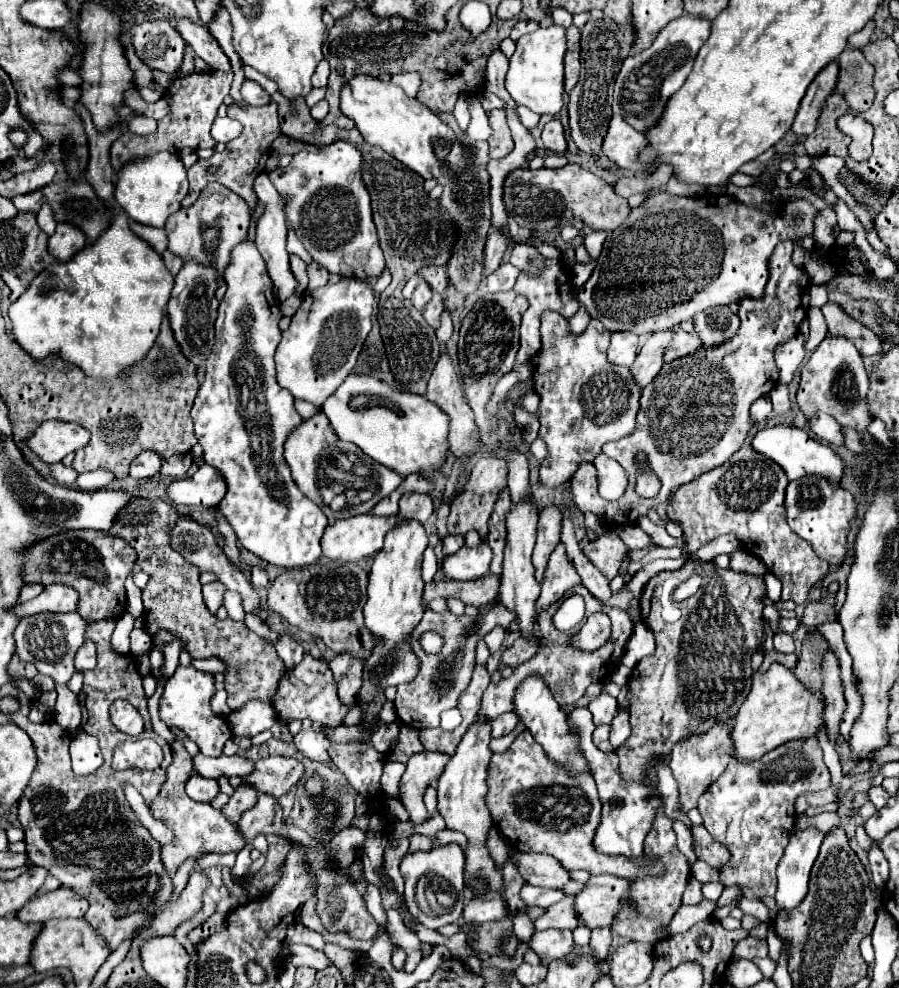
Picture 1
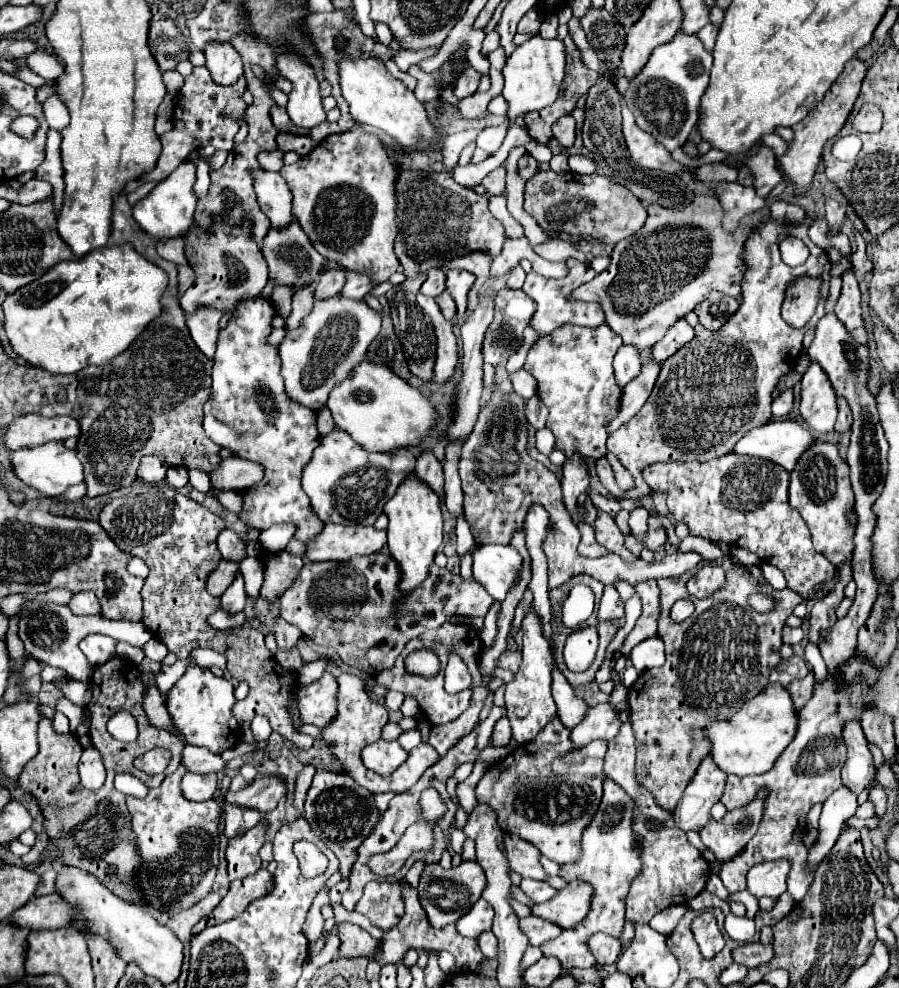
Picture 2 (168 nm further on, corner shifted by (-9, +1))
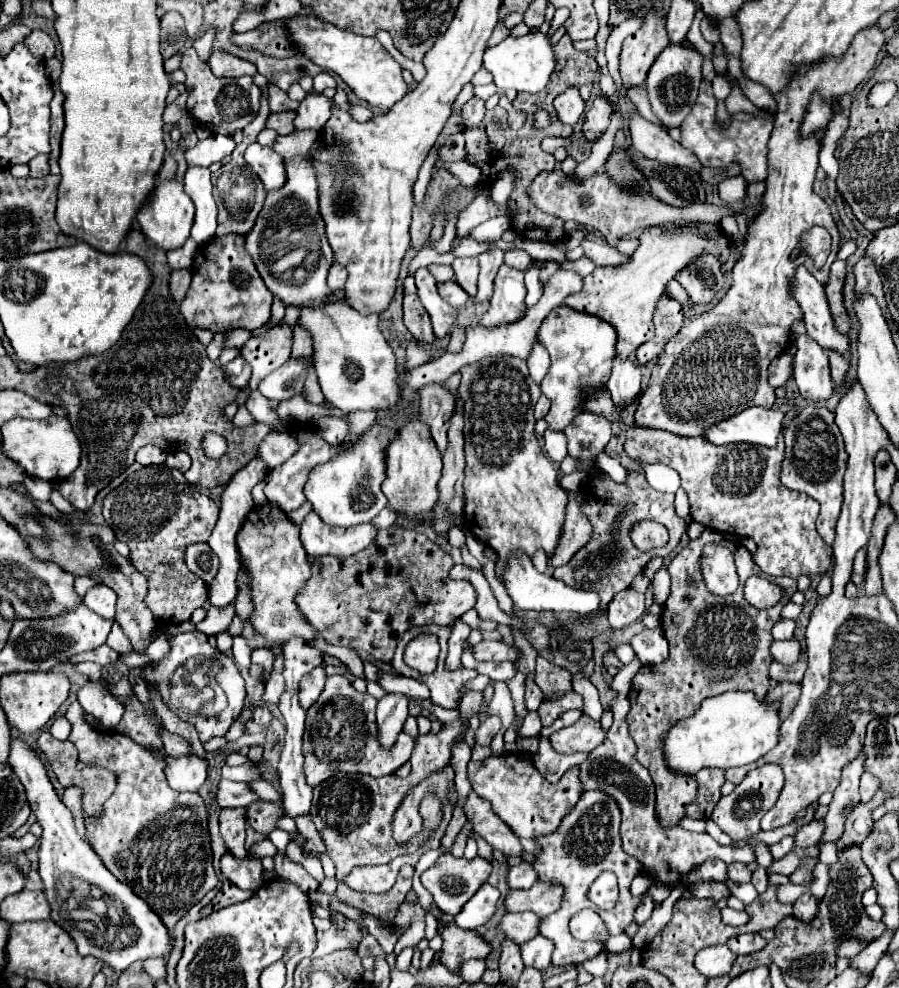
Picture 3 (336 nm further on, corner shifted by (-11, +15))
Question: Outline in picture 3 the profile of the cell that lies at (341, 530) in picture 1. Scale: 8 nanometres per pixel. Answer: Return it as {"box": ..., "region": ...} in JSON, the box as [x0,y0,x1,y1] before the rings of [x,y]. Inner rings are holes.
{"box":[301,513,377,559],"region":[[[309,513],[301,523],[301,543],[311,559],[321,555],[351,557],[365,549],[375,535],[377,529],[371,523],[357,525],[353,529],[331,527],[325,525],[317,513]]]}

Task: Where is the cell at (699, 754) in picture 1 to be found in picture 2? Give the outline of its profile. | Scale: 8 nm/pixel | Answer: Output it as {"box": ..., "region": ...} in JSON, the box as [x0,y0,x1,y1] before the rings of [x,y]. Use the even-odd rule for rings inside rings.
{"box":[673,755,725,831],"region":[[[709,755],[701,761],[697,775],[689,781],[681,803],[677,803],[673,817],[677,827],[683,831],[699,831],[709,821],[711,807],[721,799],[725,789],[725,771],[713,767],[713,759]]]}

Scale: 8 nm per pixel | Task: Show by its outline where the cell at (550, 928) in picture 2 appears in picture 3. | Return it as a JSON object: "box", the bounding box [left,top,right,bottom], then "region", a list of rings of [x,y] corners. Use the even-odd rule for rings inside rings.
{"box":[497,913,539,945],"region":[[[507,913],[499,921],[497,929],[501,935],[505,935],[505,939],[523,945],[525,941],[537,935],[537,925],[539,925],[539,917],[535,913]]]}

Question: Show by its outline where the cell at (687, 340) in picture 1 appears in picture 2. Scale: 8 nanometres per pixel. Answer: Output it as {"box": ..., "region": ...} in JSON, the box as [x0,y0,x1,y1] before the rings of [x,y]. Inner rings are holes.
{"box":[653,321,695,363],"region":[[[677,321],[667,333],[665,337],[653,347],[653,359],[663,363],[667,357],[671,357],[675,351],[679,351],[685,343],[689,343],[695,337],[695,329],[685,321]]]}

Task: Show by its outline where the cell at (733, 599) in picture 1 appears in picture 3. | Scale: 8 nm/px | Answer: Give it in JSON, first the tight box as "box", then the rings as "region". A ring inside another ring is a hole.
{"box":[627,528,797,827],"region":[[[706,528],[705,530],[706,531],[704,531],[697,539],[690,541],[689,545],[687,545],[685,549],[681,549],[681,551],[679,551],[679,553],[677,553],[677,555],[675,555],[675,557],[671,559],[671,563],[669,563],[669,567],[667,567],[667,571],[669,571],[669,575],[671,575],[671,597],[669,597],[669,599],[667,599],[667,603],[665,603],[665,611],[663,611],[663,617],[661,617],[661,625],[663,625],[663,633],[665,633],[665,637],[667,637],[667,641],[669,641],[669,651],[671,651],[671,655],[669,655],[669,661],[667,661],[667,663],[663,663],[663,665],[647,665],[647,667],[641,667],[641,669],[639,669],[639,673],[637,673],[635,677],[633,677],[633,683],[631,683],[631,691],[629,691],[629,701],[631,701],[631,711],[627,713],[627,725],[629,725],[629,733],[631,733],[631,739],[633,739],[633,741],[635,741],[635,745],[637,745],[637,761],[639,761],[639,763],[641,763],[643,767],[647,767],[647,769],[649,769],[649,773],[651,773],[651,777],[653,777],[653,783],[655,783],[655,795],[657,795],[657,799],[655,799],[655,813],[657,813],[659,821],[663,823],[663,827],[673,827],[673,825],[677,825],[677,823],[679,823],[679,821],[681,821],[681,819],[685,817],[685,809],[687,809],[687,805],[691,805],[691,801],[695,801],[695,797],[697,797],[697,783],[695,783],[695,779],[693,779],[693,777],[685,777],[685,775],[675,775],[675,773],[671,773],[671,771],[667,769],[667,765],[663,763],[663,757],[661,757],[661,753],[663,753],[663,751],[661,751],[661,737],[663,737],[663,733],[665,733],[667,729],[671,729],[671,725],[675,725],[675,721],[679,721],[679,719],[685,719],[685,717],[691,717],[691,715],[693,715],[693,713],[695,713],[695,711],[699,709],[699,705],[701,705],[701,701],[703,701],[705,697],[713,697],[713,695],[721,695],[721,693],[725,693],[725,691],[735,691],[735,689],[743,689],[743,691],[753,691],[753,693],[755,693],[755,695],[757,695],[759,699],[763,699],[763,697],[767,695],[767,689],[769,689],[769,665],[773,663],[773,657],[771,657],[771,653],[769,653],[769,645],[773,643],[773,637],[771,637],[771,627],[773,627],[773,625],[775,625],[775,623],[777,623],[777,621],[781,619],[781,617],[779,617],[779,613],[781,613],[781,607],[783,607],[783,605],[785,605],[785,603],[789,601],[789,597],[791,597],[791,595],[793,595],[793,593],[797,591],[797,581],[795,581],[795,579],[787,579],[787,577],[779,577],[779,579],[775,581],[775,579],[767,577],[767,579],[769,579],[771,583],[775,583],[775,585],[779,585],[779,587],[783,589],[783,595],[781,595],[779,603],[777,603],[775,607],[769,607],[769,609],[755,609],[755,607],[751,607],[751,605],[749,605],[749,603],[747,603],[747,601],[743,599],[743,585],[745,585],[745,581],[747,581],[747,579],[749,579],[751,575],[759,575],[759,577],[761,577],[761,575],[763,575],[763,573],[761,573],[761,569],[759,569],[759,567],[757,567],[757,565],[753,563],[753,559],[751,559],[751,553],[749,553],[749,551],[747,551],[747,549],[745,549],[743,545],[737,545],[737,543],[733,543],[733,541],[727,541],[727,543],[725,543],[725,539],[722,533],[719,533],[718,531],[713,531],[713,529]],[[709,530],[712,530],[712,532],[710,532]],[[715,540],[717,544],[721,542],[725,543],[725,547],[729,547],[729,549],[733,551],[733,557],[735,557],[735,565],[737,565],[737,571],[739,571],[739,589],[737,589],[737,591],[735,591],[733,595],[727,595],[727,597],[717,597],[717,595],[711,595],[711,593],[707,591],[707,587],[705,587],[705,583],[703,582],[703,577],[701,573],[700,558],[702,555],[703,548],[708,543],[715,543]],[[689,577],[693,577],[693,579],[695,579],[695,583],[693,583],[693,585],[689,585],[689,583],[687,583],[687,579],[689,579]],[[725,673],[731,673],[731,675],[727,675],[727,677],[725,677]]]}

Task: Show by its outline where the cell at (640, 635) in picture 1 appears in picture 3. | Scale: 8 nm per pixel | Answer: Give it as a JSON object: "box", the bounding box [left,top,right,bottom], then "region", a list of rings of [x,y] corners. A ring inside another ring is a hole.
{"box":[631,627,669,665],"region":[[[661,627],[657,629],[645,629],[637,633],[631,639],[631,645],[635,649],[635,655],[641,659],[643,665],[659,665],[667,661],[669,649],[667,649],[667,639],[663,637]]]}

